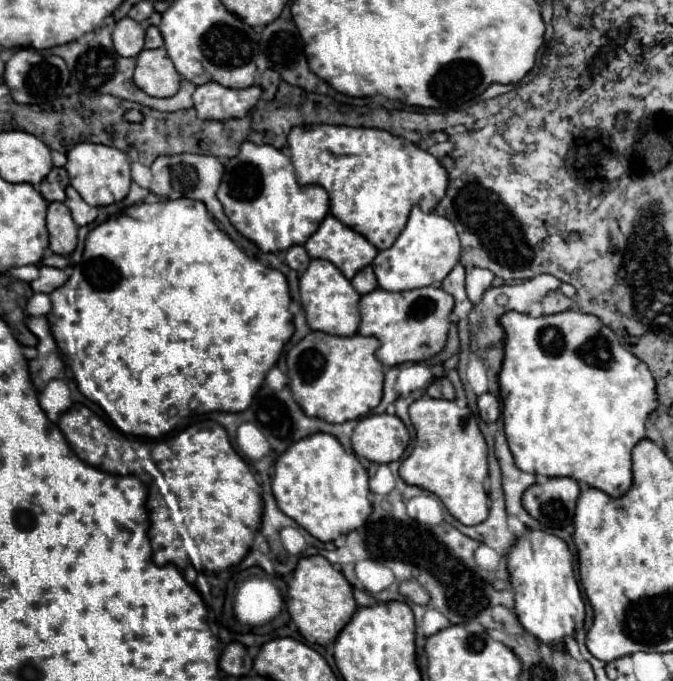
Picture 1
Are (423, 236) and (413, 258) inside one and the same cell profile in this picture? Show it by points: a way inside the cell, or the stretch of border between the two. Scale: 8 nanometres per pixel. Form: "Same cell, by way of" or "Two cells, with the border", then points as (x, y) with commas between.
Same cell, by way of (423, 248)

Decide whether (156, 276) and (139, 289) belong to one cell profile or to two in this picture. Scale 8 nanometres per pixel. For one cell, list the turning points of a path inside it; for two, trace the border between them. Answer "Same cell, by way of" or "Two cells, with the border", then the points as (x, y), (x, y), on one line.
Same cell, by way of (144, 289)

